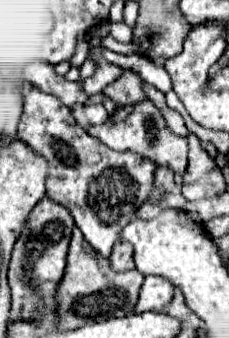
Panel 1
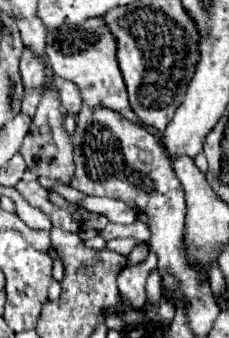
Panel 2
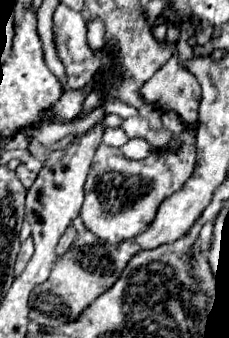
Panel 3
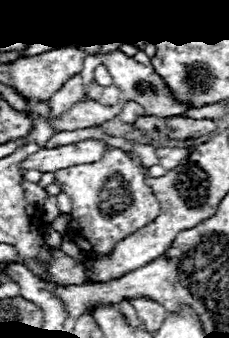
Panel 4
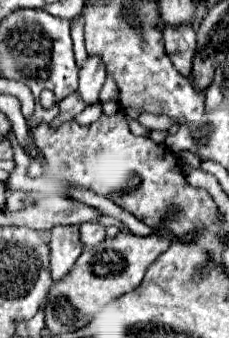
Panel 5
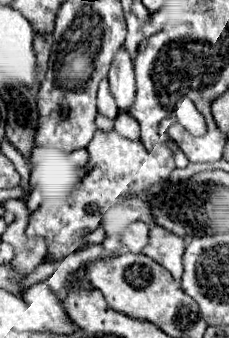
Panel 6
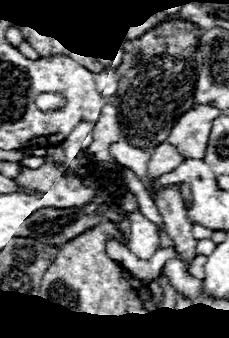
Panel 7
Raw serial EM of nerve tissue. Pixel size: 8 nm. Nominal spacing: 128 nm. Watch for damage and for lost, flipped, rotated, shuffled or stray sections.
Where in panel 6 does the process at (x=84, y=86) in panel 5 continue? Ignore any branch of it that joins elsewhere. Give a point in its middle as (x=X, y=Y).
(x=121, y=78)

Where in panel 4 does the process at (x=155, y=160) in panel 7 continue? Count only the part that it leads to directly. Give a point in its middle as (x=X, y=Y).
(x=170, y=156)

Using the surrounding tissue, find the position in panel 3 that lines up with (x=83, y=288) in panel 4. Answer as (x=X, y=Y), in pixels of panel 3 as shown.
(x=217, y=182)

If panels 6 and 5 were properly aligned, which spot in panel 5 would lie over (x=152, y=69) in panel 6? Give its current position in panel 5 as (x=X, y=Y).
(x=60, y=41)

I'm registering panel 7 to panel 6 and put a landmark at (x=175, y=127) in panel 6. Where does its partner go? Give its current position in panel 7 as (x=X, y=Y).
(x=62, y=121)

